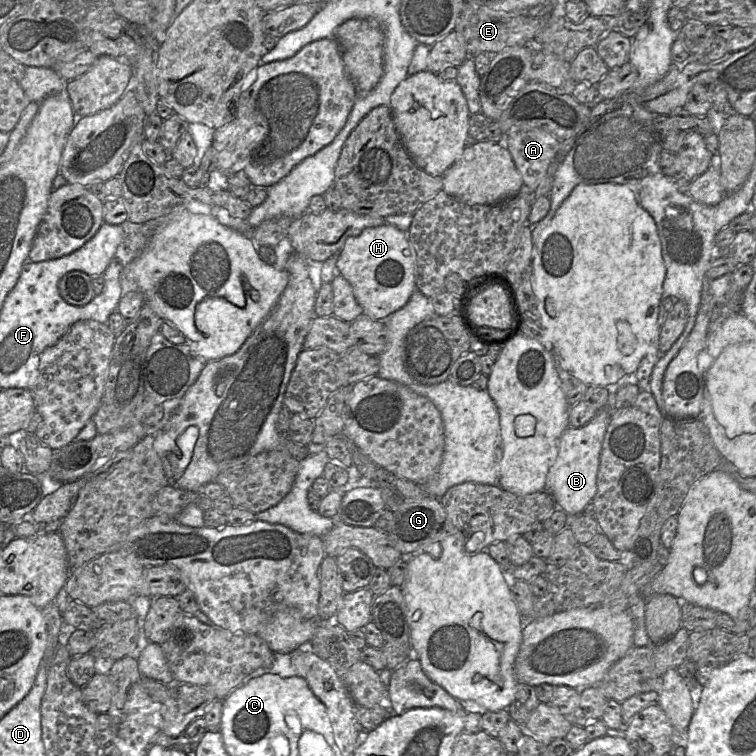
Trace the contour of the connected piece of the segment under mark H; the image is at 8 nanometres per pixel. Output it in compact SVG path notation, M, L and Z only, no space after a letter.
M388 224L366 228L359 235L347 238L336 255L336 268L351 285L363 314L373 320L387 321L416 290L416 254L407 232Z

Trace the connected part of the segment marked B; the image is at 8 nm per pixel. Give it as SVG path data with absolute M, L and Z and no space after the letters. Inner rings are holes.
M603 408L586 425L580 428L568 427L560 438L558 456L548 472L546 489L553 495L557 507L567 515L582 514L596 495L602 444L615 411L613 408Z

